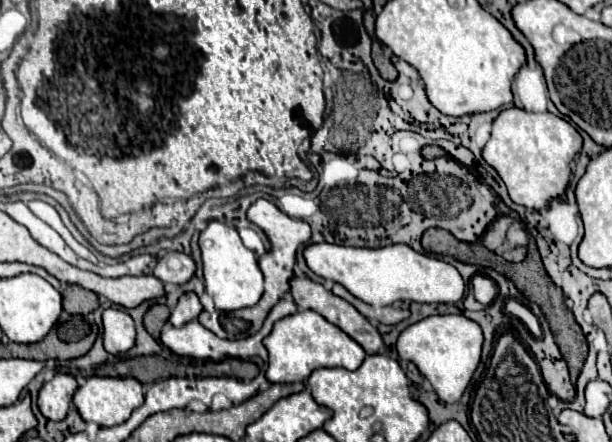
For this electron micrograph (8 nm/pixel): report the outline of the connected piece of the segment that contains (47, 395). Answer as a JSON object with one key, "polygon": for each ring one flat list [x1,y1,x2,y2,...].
{"polygon":[[56,373,52,381,44,383,38,395,38,407,42,411,42,415,46,419,54,419,60,421,66,417,70,403,72,403,72,395,76,391,78,383,72,375,68,373]]}

